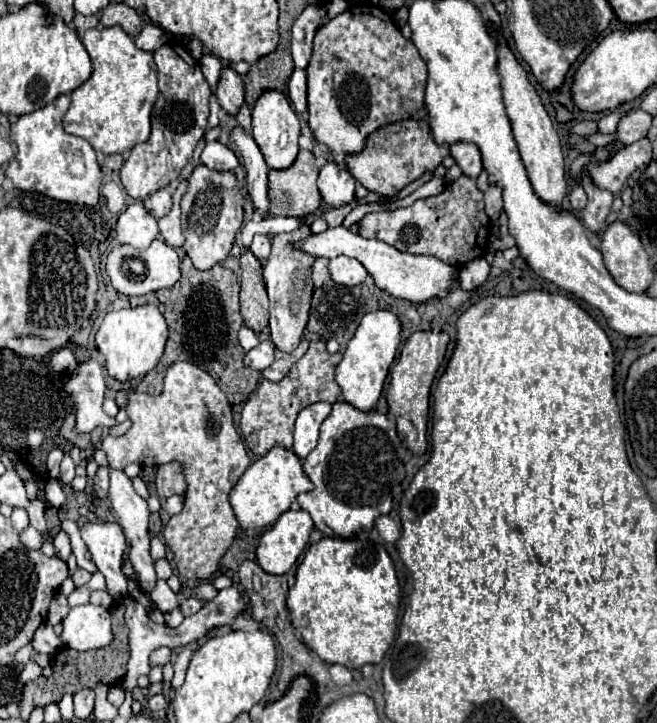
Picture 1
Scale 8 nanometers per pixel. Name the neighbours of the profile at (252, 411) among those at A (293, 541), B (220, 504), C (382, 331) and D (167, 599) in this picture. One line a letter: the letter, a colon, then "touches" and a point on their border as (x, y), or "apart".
A: apart
B: touches (237, 427)
C: touches (335, 378)
D: apart

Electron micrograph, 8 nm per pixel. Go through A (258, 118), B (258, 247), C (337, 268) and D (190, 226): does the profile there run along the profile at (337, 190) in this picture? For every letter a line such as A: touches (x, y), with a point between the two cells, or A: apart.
A: apart
B: apart
C: apart
D: apart

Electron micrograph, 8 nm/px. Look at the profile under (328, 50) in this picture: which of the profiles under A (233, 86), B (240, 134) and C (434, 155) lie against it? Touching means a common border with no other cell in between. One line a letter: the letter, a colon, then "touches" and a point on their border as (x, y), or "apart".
A: apart
B: apart
C: touches (374, 131)

